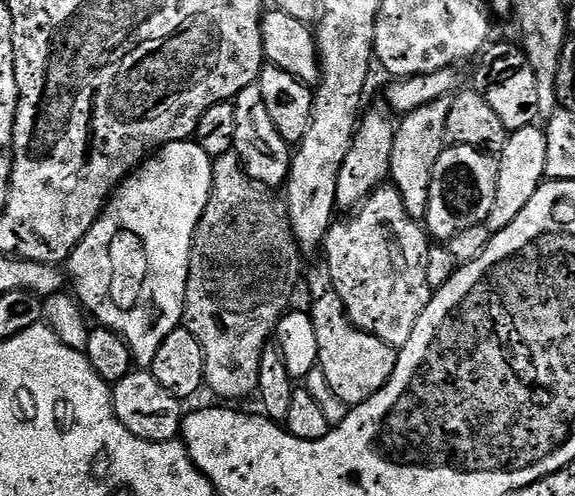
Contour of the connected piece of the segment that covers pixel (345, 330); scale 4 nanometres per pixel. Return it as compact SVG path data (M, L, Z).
M332 290L322 292L308 308L312 326L315 327L316 343L319 346L317 367L324 370L324 378L328 378L328 386L332 386L332 394L340 398L340 402L351 406L362 404L372 398L392 378L392 370L396 370L399 349L388 342L360 330L351 322L346 313L340 294Z

